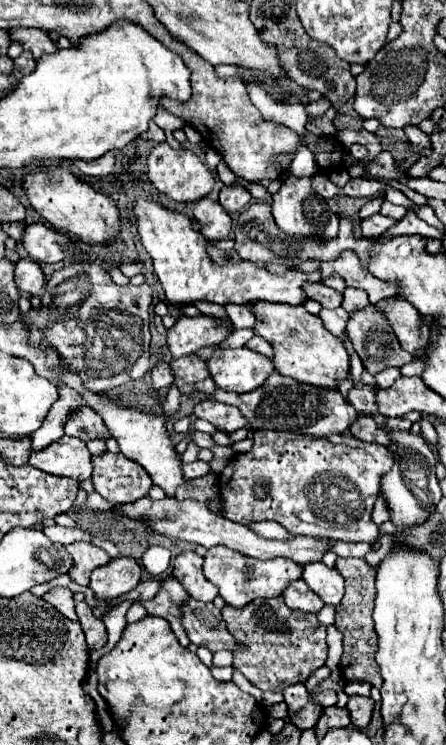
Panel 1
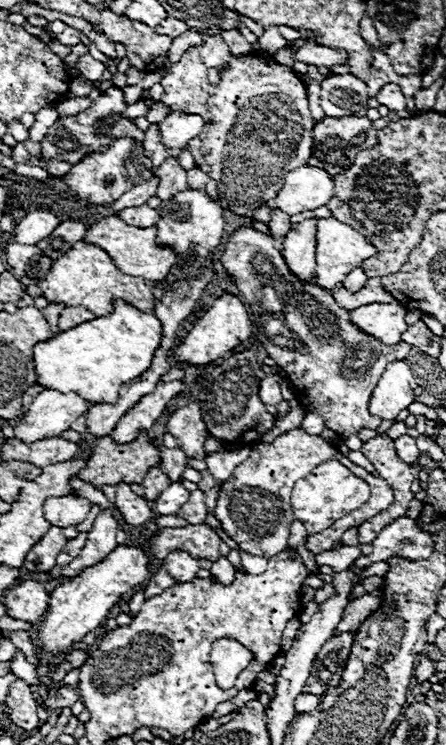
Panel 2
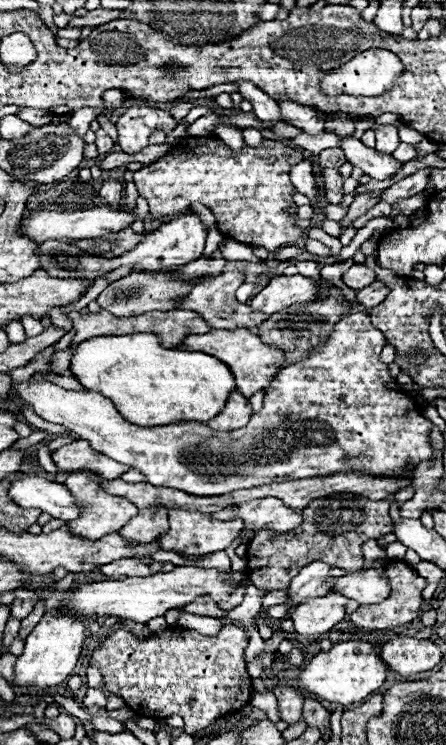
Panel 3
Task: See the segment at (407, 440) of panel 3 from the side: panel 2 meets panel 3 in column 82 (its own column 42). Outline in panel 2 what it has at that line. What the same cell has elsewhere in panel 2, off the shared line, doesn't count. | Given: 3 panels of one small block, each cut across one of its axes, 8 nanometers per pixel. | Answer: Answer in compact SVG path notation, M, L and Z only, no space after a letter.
M42 390L32 400L24 418L16 422L14 434L26 444L58 436L68 430L88 408L90 404L76 392L64 394L58 390Z

